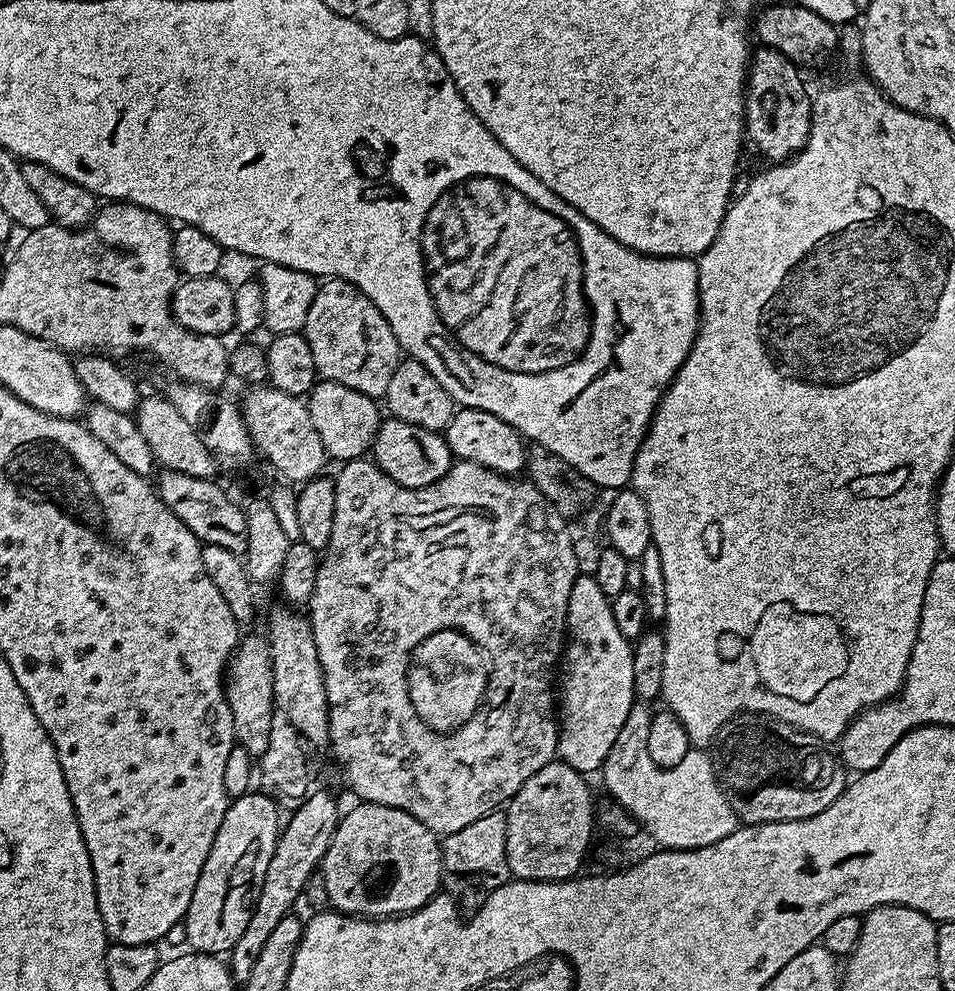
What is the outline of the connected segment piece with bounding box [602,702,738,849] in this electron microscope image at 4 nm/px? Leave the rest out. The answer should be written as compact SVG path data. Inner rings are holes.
M644 702L633 703L630 714L626 714L626 722L622 722L622 730L618 730L618 738L614 738L614 746L610 746L610 754L604 759L602 777L608 787L611 799L625 808L641 829L644 828L657 840L661 849L701 848L714 842L722 842L738 826L736 811L730 806L726 794L716 780L716 771L712 765L712 757L704 750L689 750L686 758L673 768L660 768L650 758L650 750L646 750L646 738L650 738L650 722L653 713L648 712L649 705Z

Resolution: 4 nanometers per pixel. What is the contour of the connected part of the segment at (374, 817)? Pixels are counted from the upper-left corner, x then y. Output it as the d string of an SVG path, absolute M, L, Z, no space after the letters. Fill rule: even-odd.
M367 802L357 803L357 808L345 811L336 833L332 836L330 846L324 855L322 876L324 872L324 892L333 909L348 916L365 918L391 918L402 916L405 912L417 912L430 903L441 891L440 879L446 873L442 862L441 841L435 832L431 832L418 818L398 810L394 806L382 806Z

